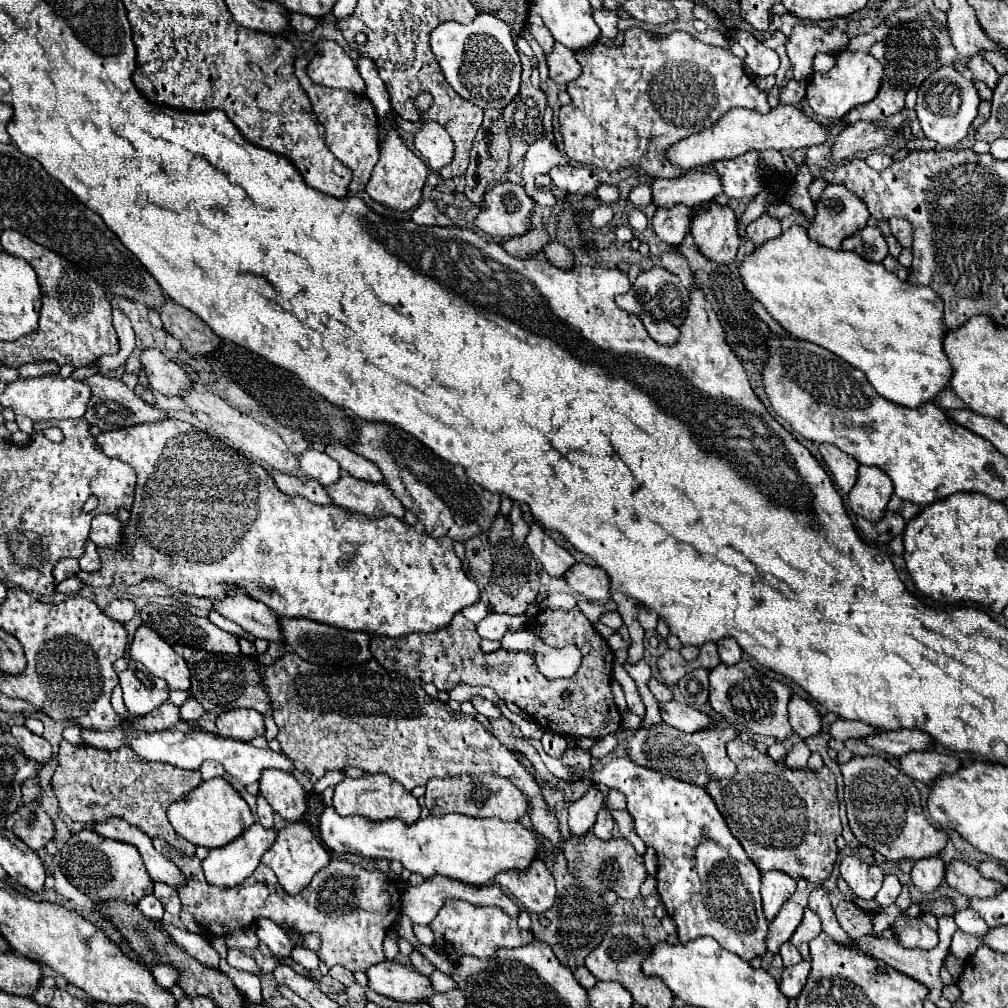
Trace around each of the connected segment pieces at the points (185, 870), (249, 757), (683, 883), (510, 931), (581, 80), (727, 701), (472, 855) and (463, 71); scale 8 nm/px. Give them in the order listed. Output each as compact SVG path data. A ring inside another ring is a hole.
M153 838L153 846L169 858L181 874L185 874L185 886L177 888L181 906L213 936L227 936L235 928L247 928L259 918L271 918L287 930L293 942L299 934L319 934L321 948L317 956L327 964L327 968L341 964L347 970L357 972L385 960L383 938L399 918L401 902L395 884L389 882L381 870L365 870L357 864L331 858L331 862L313 876L313 882L301 890L301 894L289 896L279 886L277 876L259 864L243 884L221 890L205 882L205 876L201 874L201 860L197 856L185 856L173 850L163 838Z
M129 728L129 730L125 730L125 734L129 738L129 746L145 760L167 762L167 764L173 764L181 770L199 770L205 760L217 760L243 786L257 782L261 778L261 770L265 770L265 768L279 768L279 770L287 770L287 772L291 772L291 768L293 768L293 762L283 754L277 754L273 750L259 750L247 742L225 740L221 736L201 732L201 730L189 730L189 732L161 730L155 734L141 734L141 732L135 732Z
M613 758L599 772L577 770L577 774L581 778L583 776L591 778L593 782L603 782L609 788L615 788L627 796L627 810L635 820L637 834L645 840L645 844L649 844L657 852L657 860L659 860L659 870L655 876L657 890L659 890L661 902L667 908L667 914L671 914L671 918L677 924L677 934L681 942L689 942L699 936L711 936L723 948L735 952L747 962L767 952L765 936L767 936L769 922L763 914L761 896L759 896L761 872L747 858L745 850L741 850L741 844L737 842L737 838L733 838L717 806L713 806L713 800L703 788L689 784L689 782L675 780L671 776L663 776L655 770L637 766L629 758Z
M445 902L437 918L431 922L435 932L435 950L447 956L449 962L455 962L461 954L473 954L477 958L493 958L499 948L525 946L533 940L531 930L521 930L515 918L509 918L501 908L489 906L469 906L469 902Z
M629 28L625 32L625 44L621 48L609 48L605 44L597 44L593 50L589 52L577 52L577 60L581 62L581 68L583 68L583 74L569 82L567 84L567 92L571 96L571 104L567 106L561 106L561 114L559 114L559 120L561 120L561 136L563 136L563 150L565 154L573 160L573 162L579 162L579 164L587 164L587 166L595 166L595 168L605 168L609 172L615 172L619 168L641 168L645 170L647 176L651 178L683 178L687 174L687 170L681 170L681 168L675 168L675 166L657 166L663 158L665 158L665 150L671 148L675 142L691 136L691 134L697 134L701 132L703 128L709 128L713 126L723 114L727 114L727 110L731 108L749 108L749 110L755 110L759 114L769 114L771 106L767 104L767 94L763 90L759 90L743 72L743 60L737 58L735 54L731 54L729 50L725 48L719 48L719 46L707 46L699 40L695 40L693 36L689 36L687 32L673 32L661 40L655 40L649 32L641 30L641 28Z
M741 660L733 666L721 662L709 674L711 708L717 714L721 714L727 722L747 728L751 734L759 734L759 736L773 736L777 740L785 740L795 734L789 724L789 712L787 712L791 694L793 694L791 686L785 686L767 676L759 676L757 670L747 660Z
M329 806L319 818L319 832L323 842L337 852L351 852L389 862L399 860L403 868L417 872L423 878L439 874L473 886L489 884L501 870L527 870L529 862L541 856L537 834L527 830L521 822L471 818L457 812L445 816L427 816L413 824L405 824L399 818L373 822L359 814L343 818L335 812L335 808Z
M479 14L471 24L443 22L431 32L433 54L457 94L479 108L505 108L519 92L521 62L511 28L491 14Z

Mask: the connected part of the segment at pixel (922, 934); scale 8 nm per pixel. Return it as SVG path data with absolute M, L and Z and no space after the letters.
M903 886L897 902L895 902L901 910L899 918L895 920L895 934L901 942L901 946L909 946L909 948L921 948L921 950L929 950L933 946L937 946L939 938L937 938L937 932L933 928L929 928L925 922L921 922L921 918L909 918L907 916L907 906L911 904L911 898L909 898L909 888Z

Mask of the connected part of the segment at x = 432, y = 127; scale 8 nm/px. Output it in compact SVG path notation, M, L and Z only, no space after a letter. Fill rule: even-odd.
M425 122L415 136L415 148L435 174L453 160L453 140L437 122Z

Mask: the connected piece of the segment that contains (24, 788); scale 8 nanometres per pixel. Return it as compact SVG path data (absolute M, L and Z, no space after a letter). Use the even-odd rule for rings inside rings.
M27 778L21 784L21 792L23 792L23 802L37 802L37 798L41 796L41 788L39 788L39 778Z

